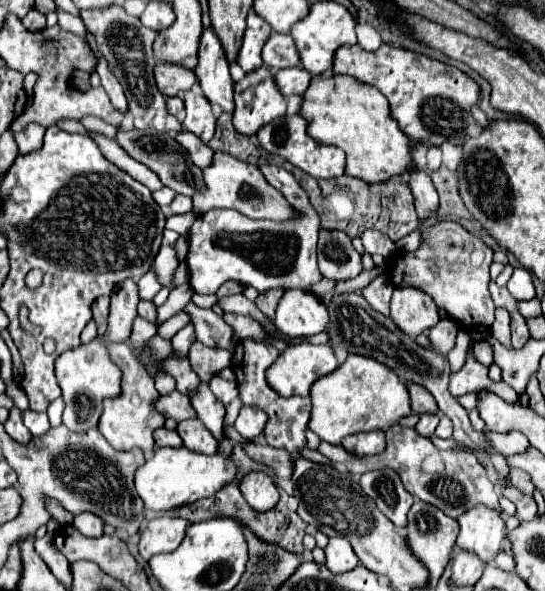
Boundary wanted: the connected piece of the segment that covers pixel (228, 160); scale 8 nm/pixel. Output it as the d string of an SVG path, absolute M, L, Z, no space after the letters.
M215 151L211 165L203 169L203 179L205 179L205 191L195 193L191 197L195 215L205 213L207 209L235 209L247 215L249 219L273 219L273 221L283 221L295 215L287 199L275 187L271 187L267 179L261 177L257 165L239 161L229 153Z

